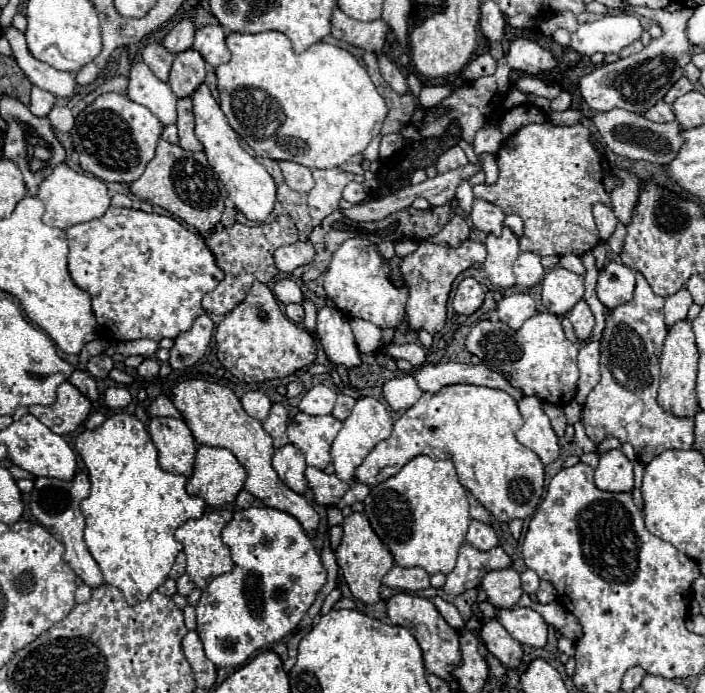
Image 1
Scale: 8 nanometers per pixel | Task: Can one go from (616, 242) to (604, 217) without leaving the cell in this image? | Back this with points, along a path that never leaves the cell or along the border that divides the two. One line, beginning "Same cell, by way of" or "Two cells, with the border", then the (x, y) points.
Two cells, with the border (606, 243), (608, 242), (608, 239), (610, 239), (610, 237), (612, 236), (612, 233), (614, 233), (614, 231), (616, 230), (616, 225), (619, 222)

